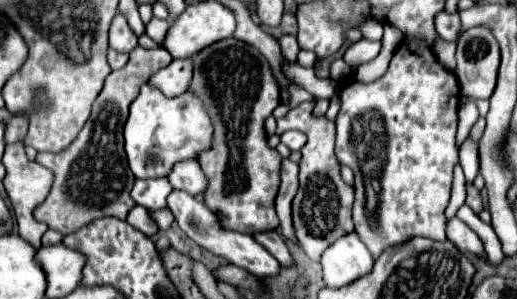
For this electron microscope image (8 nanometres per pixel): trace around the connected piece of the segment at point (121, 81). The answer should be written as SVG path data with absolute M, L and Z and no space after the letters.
M142 46L134 48L130 52L128 64L122 70L114 70L106 78L102 92L94 100L90 120L84 124L74 144L70 144L60 154L38 154L36 162L50 168L56 176L48 198L34 210L34 216L40 222L66 236L98 218L114 216L126 220L130 208L134 208L134 202L130 198L130 168L122 138L122 130L128 118L128 106L138 96L140 86L148 82L154 72L166 68L170 62L172 58L162 46L156 46L152 50L146 50Z

